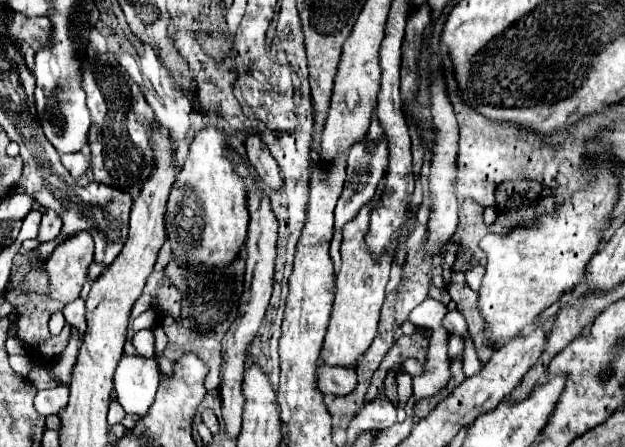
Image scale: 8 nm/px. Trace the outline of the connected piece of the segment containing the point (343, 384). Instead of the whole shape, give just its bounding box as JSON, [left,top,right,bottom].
[319,366,357,396]

